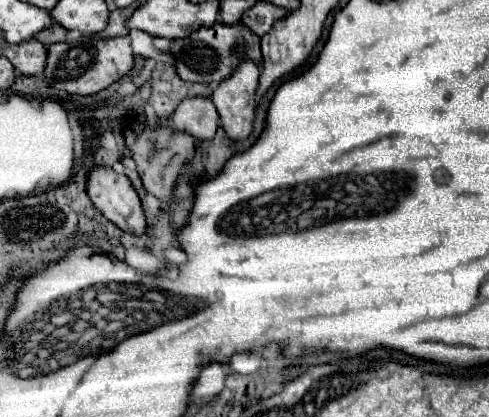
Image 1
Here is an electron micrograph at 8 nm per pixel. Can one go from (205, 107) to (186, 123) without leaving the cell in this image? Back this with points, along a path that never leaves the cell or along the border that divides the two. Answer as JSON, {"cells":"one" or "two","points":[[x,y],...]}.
{"cells":"one","points":[[193,113]]}

